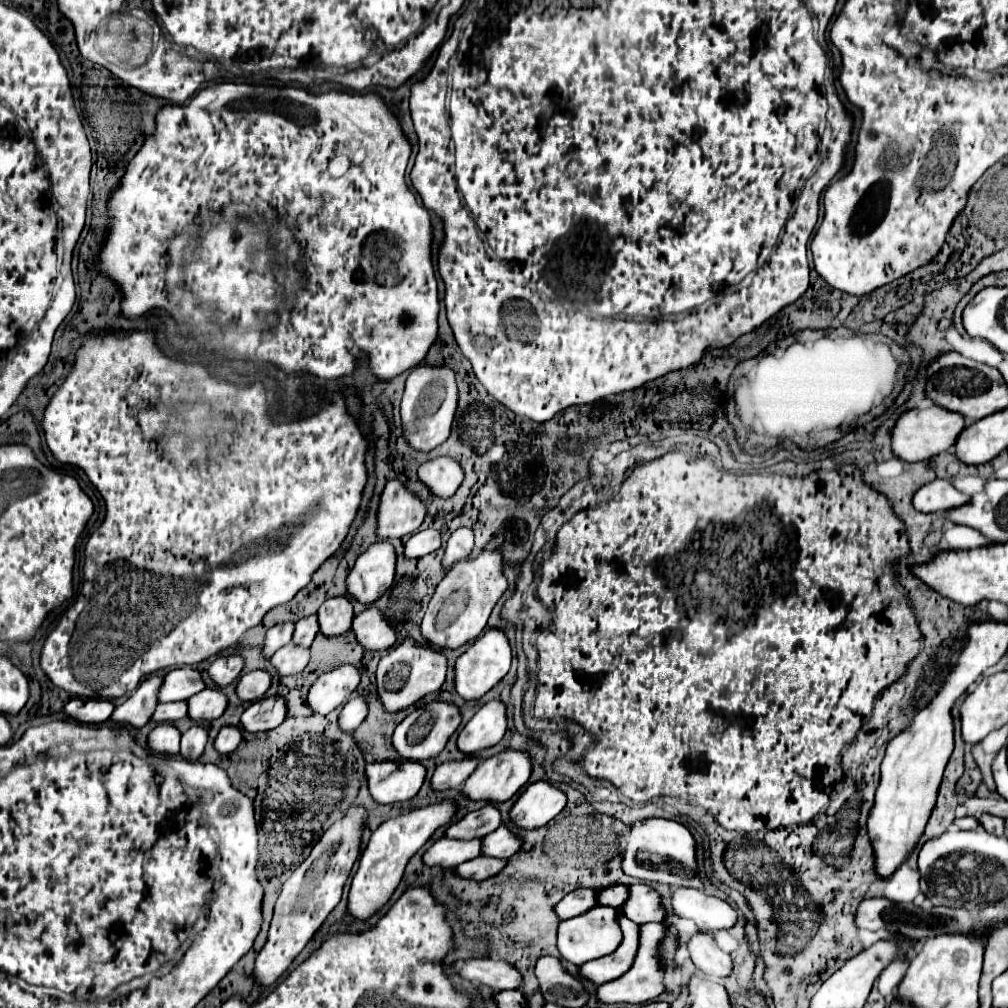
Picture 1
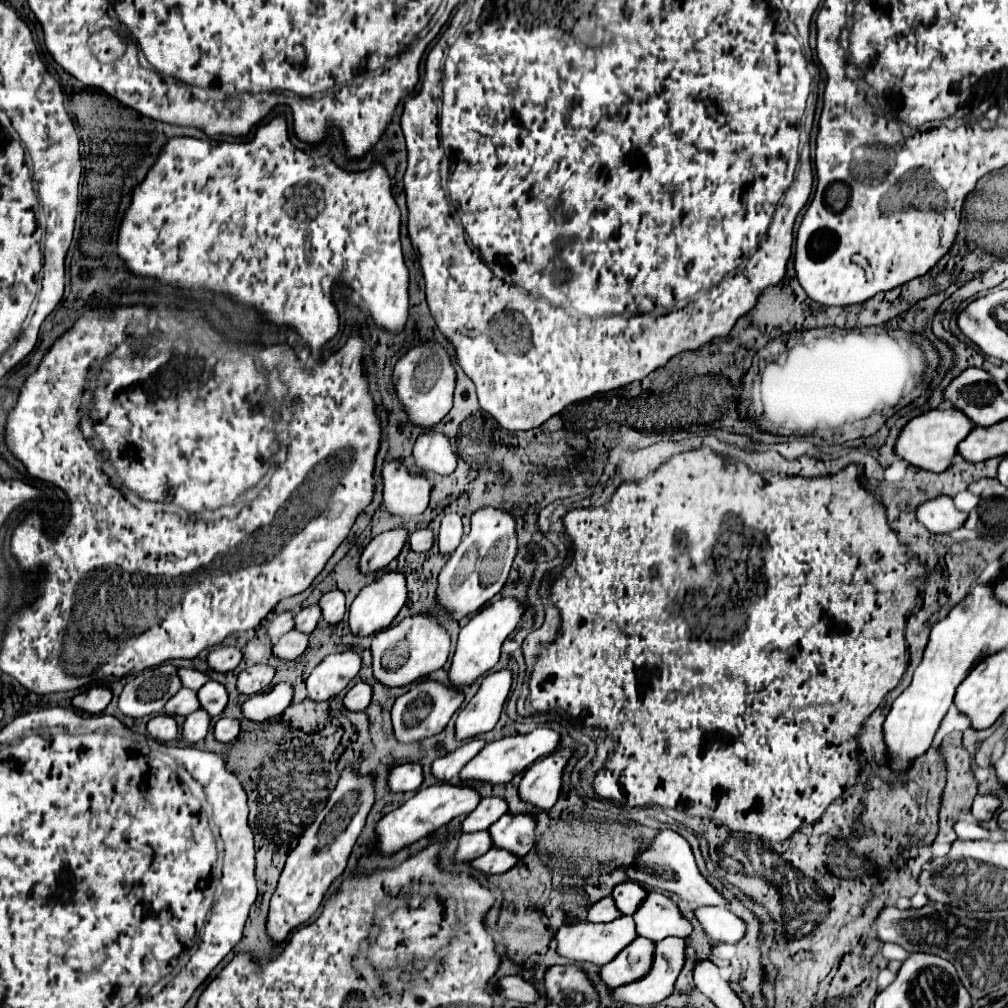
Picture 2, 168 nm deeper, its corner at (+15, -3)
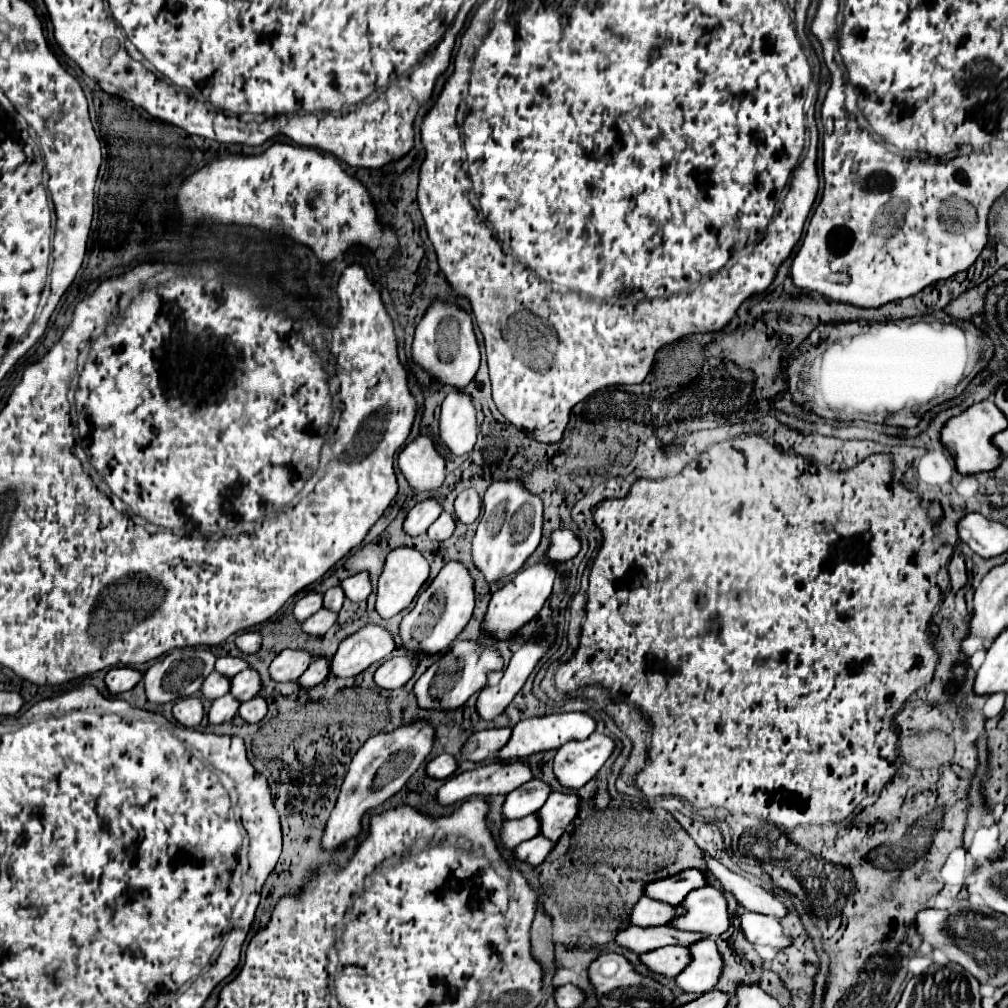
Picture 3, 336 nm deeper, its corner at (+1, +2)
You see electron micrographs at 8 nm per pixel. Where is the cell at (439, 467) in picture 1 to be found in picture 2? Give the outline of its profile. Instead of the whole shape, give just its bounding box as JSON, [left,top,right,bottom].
[414,430,456,474]

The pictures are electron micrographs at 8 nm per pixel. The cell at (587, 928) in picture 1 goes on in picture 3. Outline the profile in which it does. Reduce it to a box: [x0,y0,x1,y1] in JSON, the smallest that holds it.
[614,925,704,953]

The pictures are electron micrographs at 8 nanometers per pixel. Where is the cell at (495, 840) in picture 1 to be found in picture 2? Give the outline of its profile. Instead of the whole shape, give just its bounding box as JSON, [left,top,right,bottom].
[490,814,536,856]

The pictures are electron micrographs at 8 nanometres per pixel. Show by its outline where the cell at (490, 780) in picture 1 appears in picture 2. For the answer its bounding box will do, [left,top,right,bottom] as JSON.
[460,728,560,782]

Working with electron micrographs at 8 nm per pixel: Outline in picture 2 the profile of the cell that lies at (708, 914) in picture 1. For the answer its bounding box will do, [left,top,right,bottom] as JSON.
[696,906,746,944]

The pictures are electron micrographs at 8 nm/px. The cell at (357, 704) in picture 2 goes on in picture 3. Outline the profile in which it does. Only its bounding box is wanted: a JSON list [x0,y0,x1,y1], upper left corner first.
[374,657,416,689]

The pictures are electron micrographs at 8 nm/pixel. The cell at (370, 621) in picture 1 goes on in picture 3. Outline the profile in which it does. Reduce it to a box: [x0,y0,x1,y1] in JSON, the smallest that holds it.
[376,547,428,619]

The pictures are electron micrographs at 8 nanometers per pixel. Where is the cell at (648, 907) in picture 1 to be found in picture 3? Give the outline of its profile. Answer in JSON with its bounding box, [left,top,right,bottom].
[670,887,730,939]

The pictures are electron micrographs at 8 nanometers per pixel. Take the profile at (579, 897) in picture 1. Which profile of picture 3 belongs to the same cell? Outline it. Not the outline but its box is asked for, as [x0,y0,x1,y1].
[630,897,680,925]

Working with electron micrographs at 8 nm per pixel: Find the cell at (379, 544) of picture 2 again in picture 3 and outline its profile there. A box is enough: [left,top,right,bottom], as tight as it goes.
[402,499,442,537]

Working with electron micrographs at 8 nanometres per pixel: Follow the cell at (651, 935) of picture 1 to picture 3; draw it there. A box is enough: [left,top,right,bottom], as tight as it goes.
[674,937,722,993]

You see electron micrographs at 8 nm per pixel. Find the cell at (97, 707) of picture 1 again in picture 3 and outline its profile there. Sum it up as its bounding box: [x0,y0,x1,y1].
[104,667,142,695]

